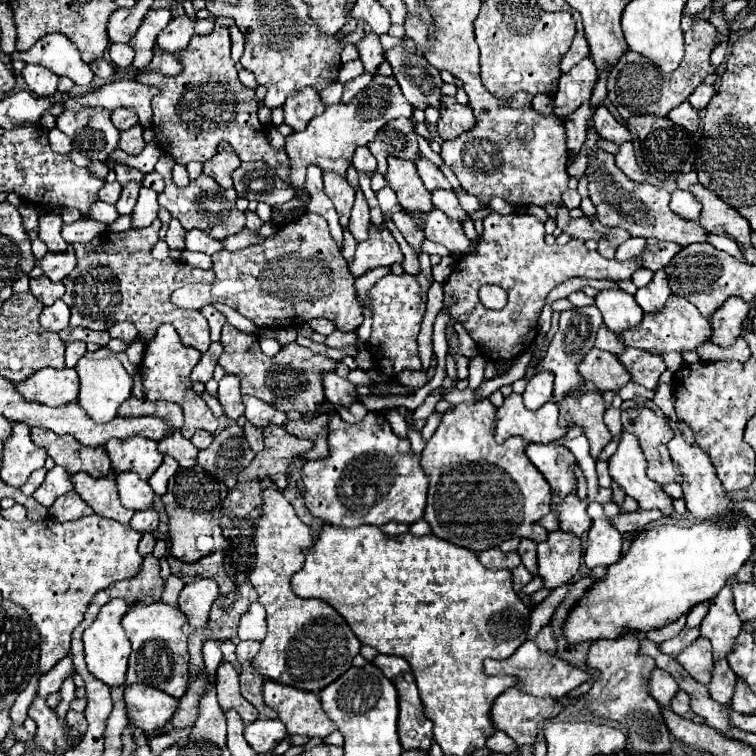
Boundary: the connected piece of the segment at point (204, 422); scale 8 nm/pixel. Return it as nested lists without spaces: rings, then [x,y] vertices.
[[[166,323],[166,325],[158,327],[156,337],[146,345],[144,361],[138,367],[140,375],[142,375],[142,385],[144,385],[146,399],[164,399],[164,401],[174,401],[174,403],[182,405],[184,427],[180,429],[180,433],[188,439],[194,435],[196,429],[206,429],[206,431],[214,433],[218,429],[218,423],[220,423],[218,417],[206,405],[206,401],[192,389],[190,371],[200,361],[200,355],[202,353],[196,351],[194,347],[184,347],[184,343],[180,343],[180,337],[178,337],[176,329]]]

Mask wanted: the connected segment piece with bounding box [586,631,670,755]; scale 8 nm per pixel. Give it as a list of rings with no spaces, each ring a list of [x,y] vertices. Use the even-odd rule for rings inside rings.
[[[624,631],[618,639],[598,639],[588,651],[588,667],[600,669],[600,679],[592,685],[586,701],[596,715],[618,721],[628,727],[630,747],[642,753],[664,755],[670,751],[670,731],[664,723],[660,705],[648,695],[648,675],[656,669],[652,657],[640,655],[642,635],[638,631]]]

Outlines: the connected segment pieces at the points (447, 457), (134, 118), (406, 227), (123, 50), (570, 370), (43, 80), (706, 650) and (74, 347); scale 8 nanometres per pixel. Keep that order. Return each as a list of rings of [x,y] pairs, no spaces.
[[[478,399],[474,403],[460,403],[452,407],[442,415],[436,433],[426,443],[420,455],[422,471],[430,479],[424,519],[430,523],[436,537],[472,549],[476,553],[498,547],[502,541],[508,541],[512,537],[526,537],[536,543],[548,537],[548,531],[538,525],[538,519],[546,515],[552,505],[552,489],[526,457],[524,439],[510,437],[504,443],[496,443],[494,415],[496,407],[490,403],[490,399]]]
[[[128,107],[126,109],[116,109],[116,111],[112,111],[112,123],[114,123],[116,129],[124,131],[124,129],[138,123],[138,115],[136,115],[136,111],[132,111]]]
[[[394,215],[392,221],[400,229],[400,233],[404,235],[404,239],[410,243],[410,247],[420,255],[422,253],[424,235],[422,235],[422,229],[418,227],[418,223],[412,217],[406,217],[406,215]]]
[[[112,43],[110,45],[110,57],[112,57],[112,63],[120,69],[126,69],[132,65],[132,59],[134,59],[134,51],[128,43]]]
[[[596,305],[574,307],[574,309],[568,309],[568,311],[564,311],[560,315],[560,327],[558,327],[556,335],[552,337],[546,355],[536,365],[538,369],[546,369],[546,371],[552,371],[556,375],[556,381],[554,381],[554,399],[560,401],[566,393],[574,391],[584,381],[582,375],[576,369],[576,363],[594,347],[594,339],[596,339],[596,333],[598,333],[600,325],[602,325],[602,315],[600,315],[600,311],[598,311]]]
[[[26,65],[26,67],[22,69],[22,77],[24,77],[26,85],[30,87],[30,91],[36,93],[38,97],[50,97],[50,95],[56,93],[58,75],[54,75],[54,73],[48,71],[46,67]]]
[[[698,637],[690,647],[686,647],[676,661],[698,681],[702,683],[702,667],[714,667],[714,659],[712,659],[712,645],[708,643],[708,639]]]
[[[82,341],[68,343],[66,345],[66,367],[74,367],[84,353],[86,353],[86,345]]]

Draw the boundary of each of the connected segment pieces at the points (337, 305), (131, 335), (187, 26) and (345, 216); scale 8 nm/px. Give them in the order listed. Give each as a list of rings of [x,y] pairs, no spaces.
[[[302,213],[292,221],[278,225],[276,235],[260,245],[240,251],[218,251],[212,255],[216,279],[208,285],[192,283],[172,293],[172,303],[182,309],[202,309],[212,303],[224,303],[248,317],[256,327],[282,329],[296,327],[314,317],[330,319],[340,331],[356,331],[362,325],[362,307],[356,301],[354,277],[348,275],[348,263],[338,243],[328,231],[324,217]]]
[[[124,321],[124,323],[116,323],[108,329],[110,337],[116,337],[116,339],[122,339],[124,343],[132,343],[136,337],[138,337],[138,331],[136,327],[130,323],[130,321]]]
[[[182,15],[172,19],[168,27],[160,31],[156,45],[164,51],[182,51],[182,47],[188,47],[192,35],[194,35],[194,21]]]
[[[328,171],[324,173],[324,193],[334,201],[334,207],[340,215],[340,225],[346,227],[354,205],[354,187],[348,183],[346,177],[336,175],[334,171]]]

